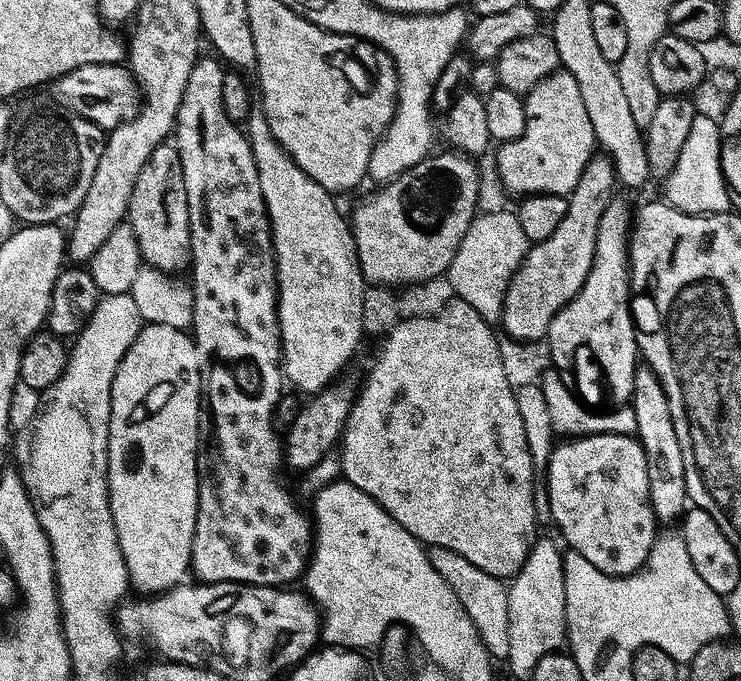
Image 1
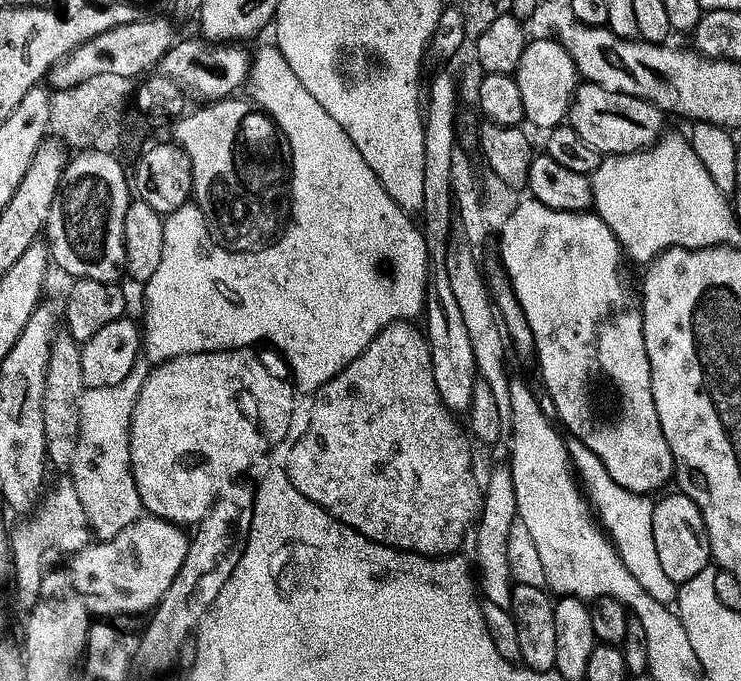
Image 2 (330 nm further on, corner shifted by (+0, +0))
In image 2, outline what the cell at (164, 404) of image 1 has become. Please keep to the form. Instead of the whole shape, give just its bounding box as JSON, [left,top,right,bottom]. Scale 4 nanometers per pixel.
[132,350,296,526]

